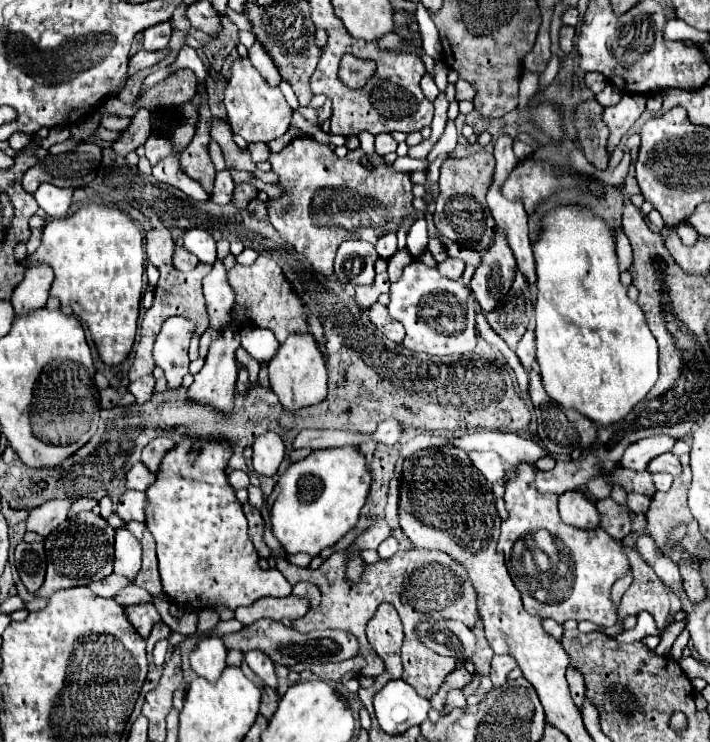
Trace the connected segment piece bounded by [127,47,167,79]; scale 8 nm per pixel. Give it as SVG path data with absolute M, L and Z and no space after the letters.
M167 47L161 49L161 51L157 51L157 53L147 53L147 51L141 49L130 58L129 71L127 71L129 77L127 77L127 79L131 79L137 71L151 67L155 61L161 61L161 59L165 59L165 57L167 57Z

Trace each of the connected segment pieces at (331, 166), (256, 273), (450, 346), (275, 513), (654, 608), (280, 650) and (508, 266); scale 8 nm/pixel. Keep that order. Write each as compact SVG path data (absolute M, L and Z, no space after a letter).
M295 137L283 151L269 155L269 163L285 187L283 197L271 199L269 221L323 275L333 273L333 259L343 241L361 239L375 245L383 233L399 229L405 215L413 213L409 175L393 171L383 159L375 165L375 173L369 173L359 163L363 155L357 149L339 159L329 145L313 137Z
M259 257L253 265L243 267L243 265L235 265L229 271L229 283L237 293L237 303L245 305L249 309L249 321L257 327L265 327L271 331L277 331L281 327L281 339L285 341L285 337L289 333L305 333L309 331L309 323L307 323L307 315L303 311L303 303L301 299L293 293L289 281L285 279L281 267L267 257Z
M419 261L409 263L403 269L403 275L399 277L399 281L391 283L391 291L389 291L391 299L389 299L389 305L387 305L389 313L405 325L407 335L403 339L403 345L407 349L423 351L423 353L437 357L471 353L475 349L475 343L477 343L477 337L475 337L475 307L467 299L467 295L469 295L469 289L463 283L445 279L439 273L437 267L429 267L429 265L423 265Z
M331 447L311 451L305 459L291 463L277 481L277 491L269 497L269 515L273 535L279 539L287 553L319 555L325 547L335 545L347 531L357 525L359 511L367 503L371 487L371 471L359 447Z
M633 555L633 589L621 599L621 619L641 611L649 611L657 627L663 627L669 615L669 591L655 571L641 557Z
M259 619L253 625L243 627L237 633L223 635L225 647L227 649L239 649L243 653L251 649L261 649L265 655L269 655L275 663L281 665L297 665L297 663L335 663L335 661L345 661L357 655L359 643L357 639L347 633L347 631L309 631L309 633L299 633L297 629L287 629L283 623L271 621L271 619Z
M503 233L495 235L493 245L485 251L481 265L471 279L471 293L485 313L491 313L501 297L507 295L515 279L515 257L505 243Z

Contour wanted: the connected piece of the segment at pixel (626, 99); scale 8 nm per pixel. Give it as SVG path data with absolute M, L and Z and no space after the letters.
M623 95L623 99L617 105L605 107L603 119L611 129L609 151L613 151L613 147L619 143L619 139L633 127L633 123L639 119L643 109L645 109L643 95Z

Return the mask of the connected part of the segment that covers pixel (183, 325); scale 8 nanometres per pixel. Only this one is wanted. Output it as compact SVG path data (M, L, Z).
M171 317L163 323L155 347L153 357L155 363L163 369L167 385L171 389L177 389L183 381L183 377L189 373L189 341L195 335L197 327L189 319Z

